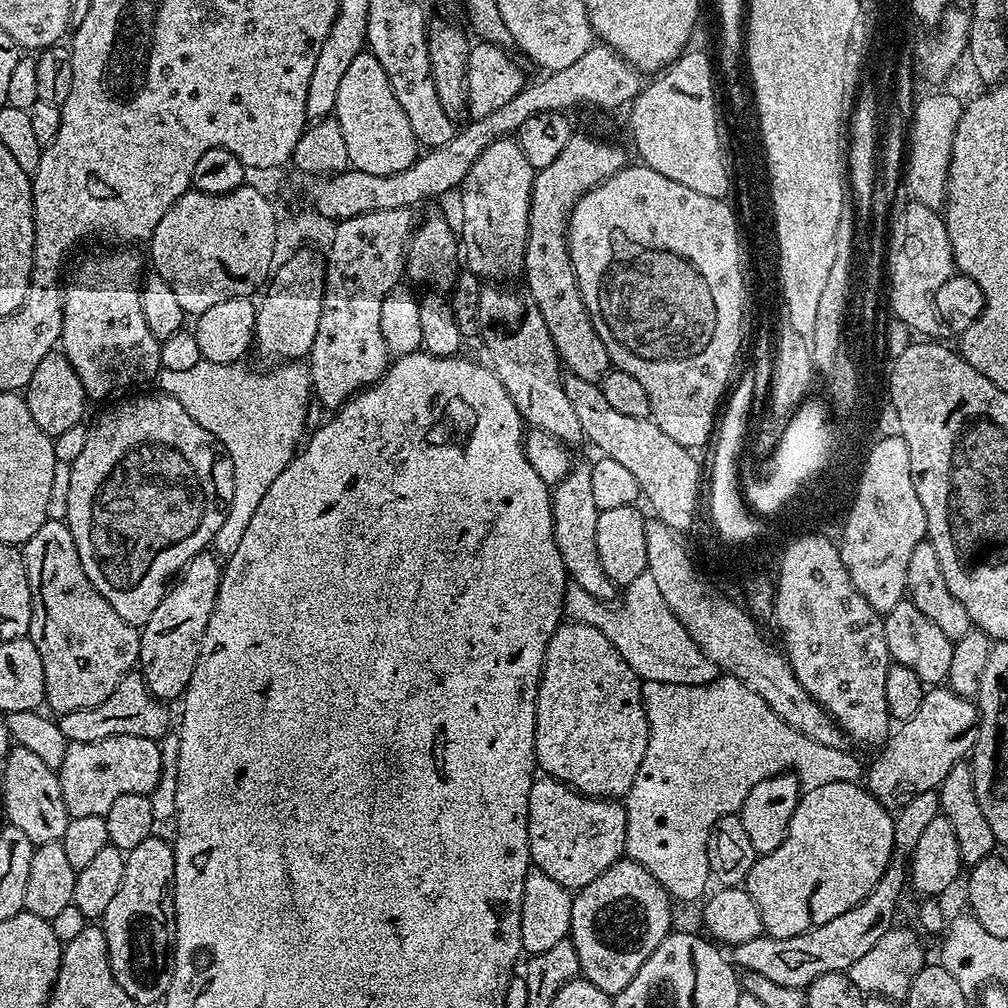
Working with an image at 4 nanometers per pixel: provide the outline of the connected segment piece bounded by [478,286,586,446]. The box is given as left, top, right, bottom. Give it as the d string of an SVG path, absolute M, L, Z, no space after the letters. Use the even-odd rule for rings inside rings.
M484 286L480 289L479 339L484 340L484 348L488 351L487 363L502 386L506 386L506 394L510 394L514 406L518 406L518 414L525 425L546 430L569 446L585 443L582 425L574 415L570 398L566 398L560 356L546 330L542 310L538 310L531 295L508 287L512 286Z

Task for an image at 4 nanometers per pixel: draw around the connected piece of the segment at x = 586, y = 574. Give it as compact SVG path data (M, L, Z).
M573 463L572 469L551 489L552 521L554 522L554 538L558 552L562 554L564 568L568 571L571 583L582 586L588 594L594 594L599 600L615 601L618 586L606 578L606 570L602 570L602 562L598 558L598 514L600 508L594 506L594 490L590 483L591 463Z

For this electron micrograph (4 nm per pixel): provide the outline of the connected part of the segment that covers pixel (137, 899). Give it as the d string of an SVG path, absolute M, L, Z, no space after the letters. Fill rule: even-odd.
M147 836L126 853L122 886L118 886L118 894L114 894L102 917L110 970L118 986L141 1006L159 1005L168 995L176 943L176 907L172 901L173 845L159 840L158 836Z

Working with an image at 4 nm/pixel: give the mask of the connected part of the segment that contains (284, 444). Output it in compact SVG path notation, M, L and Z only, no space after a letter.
M284 362L272 366L276 368L269 372L255 372L246 365L205 363L194 370L163 370L158 377L159 391L182 402L182 410L202 430L210 430L217 445L228 451L232 463L232 501L229 504L227 501L224 521L214 541L215 551L224 558L238 550L242 534L246 534L246 526L250 526L250 518L254 518L254 510L258 510L266 490L270 490L274 478L286 470L296 455L305 435L308 396L310 400L313 395L312 379L299 363Z

